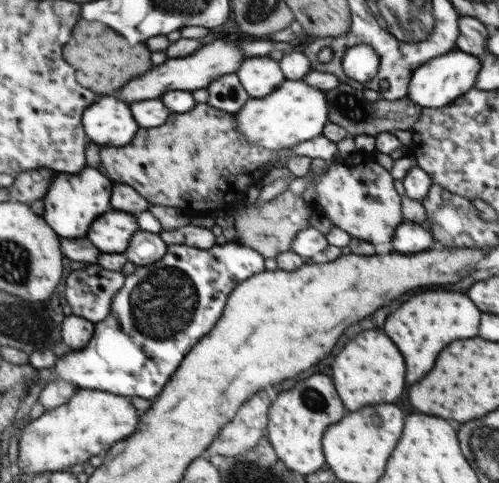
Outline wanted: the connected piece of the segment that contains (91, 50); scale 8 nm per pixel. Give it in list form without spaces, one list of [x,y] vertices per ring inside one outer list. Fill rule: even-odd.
[[[80,21],[80,29],[76,29],[76,37],[72,37],[72,45],[64,49],[64,57],[68,57],[72,65],[76,65],[76,77],[80,77],[80,85],[88,85],[88,89],[92,89],[94,93],[104,95],[114,95],[112,91],[120,89],[126,81],[142,75],[152,67],[150,51],[146,45],[132,47],[108,25],[96,21]]]

